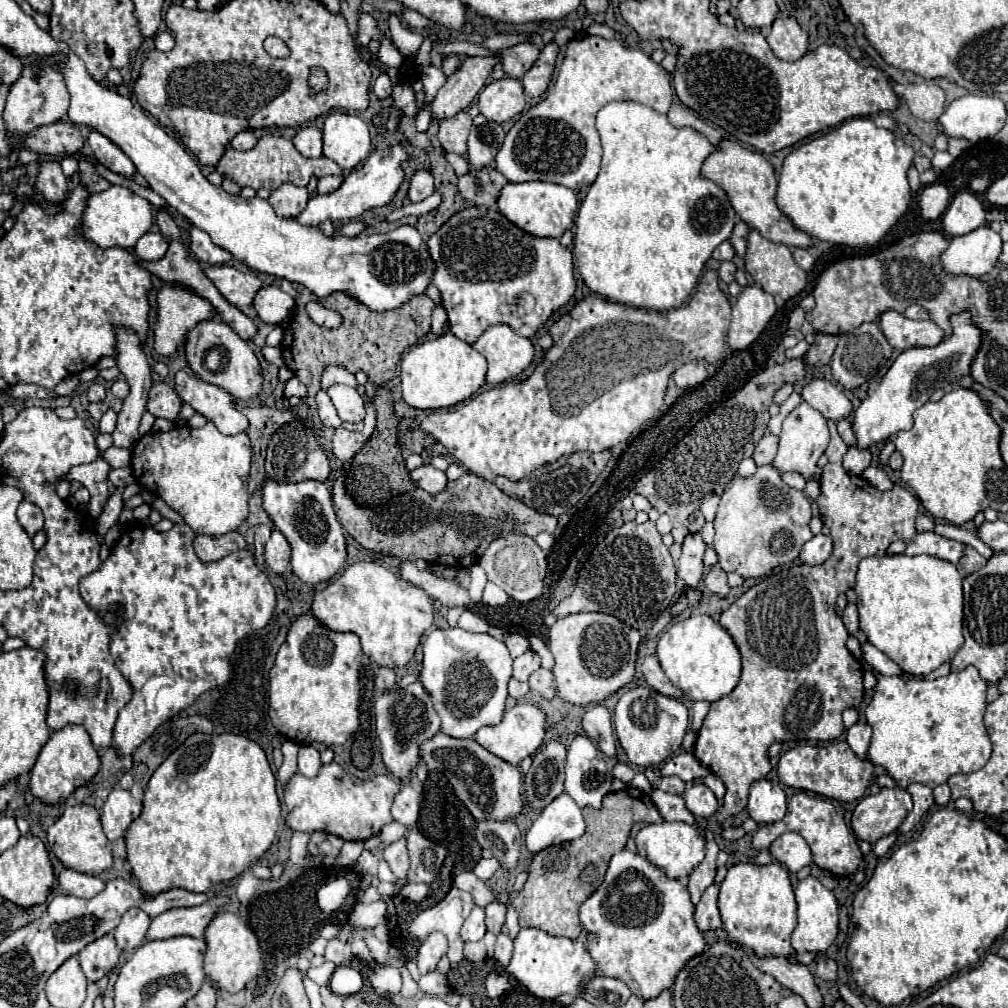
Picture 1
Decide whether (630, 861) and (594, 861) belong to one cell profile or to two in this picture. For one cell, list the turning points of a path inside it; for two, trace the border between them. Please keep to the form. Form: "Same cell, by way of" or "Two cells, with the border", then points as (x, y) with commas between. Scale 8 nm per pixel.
Two cells, with the border (582, 933), (582, 924), (579, 922), (578, 917), (578, 909), (581, 902), (587, 900), (601, 885), (611, 858), (628, 847)

